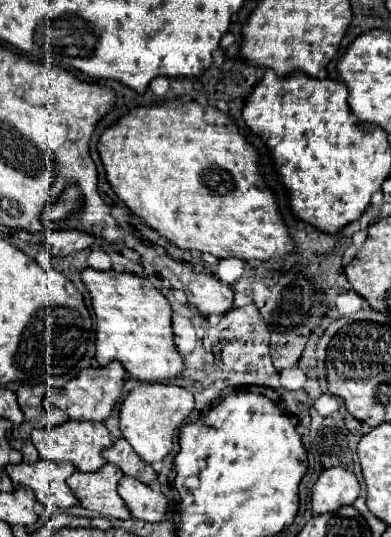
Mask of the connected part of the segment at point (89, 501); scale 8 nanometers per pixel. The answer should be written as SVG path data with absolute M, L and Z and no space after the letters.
M105 464L101 470L89 472L89 474L75 470L67 478L67 484L75 492L83 508L109 518L125 520L129 518L129 512L127 512L129 508L117 494L117 482L121 478L123 478L123 472L119 466Z

